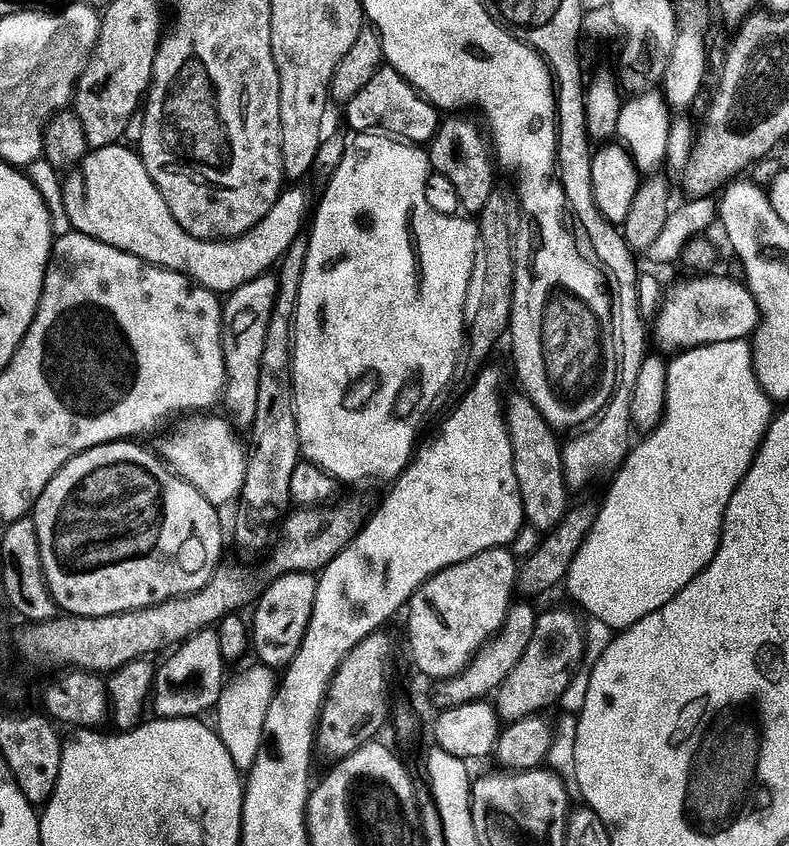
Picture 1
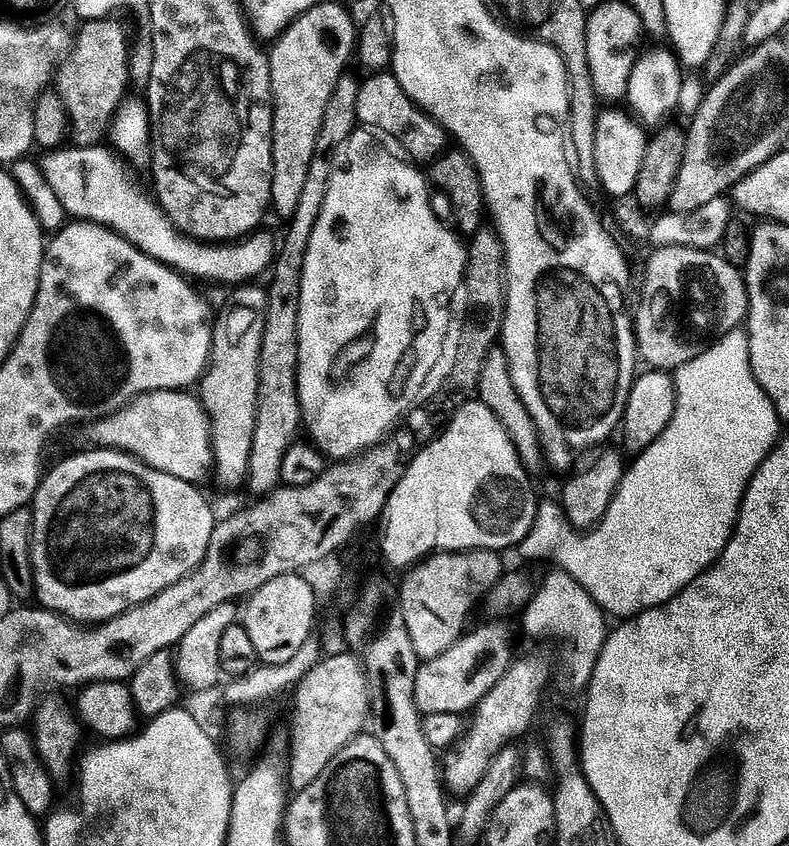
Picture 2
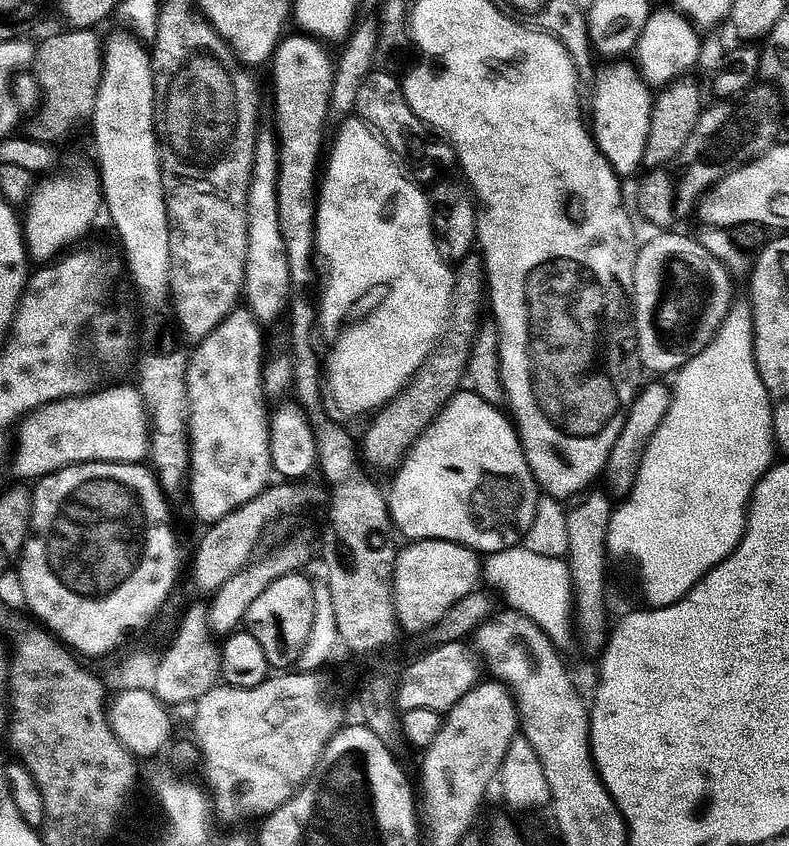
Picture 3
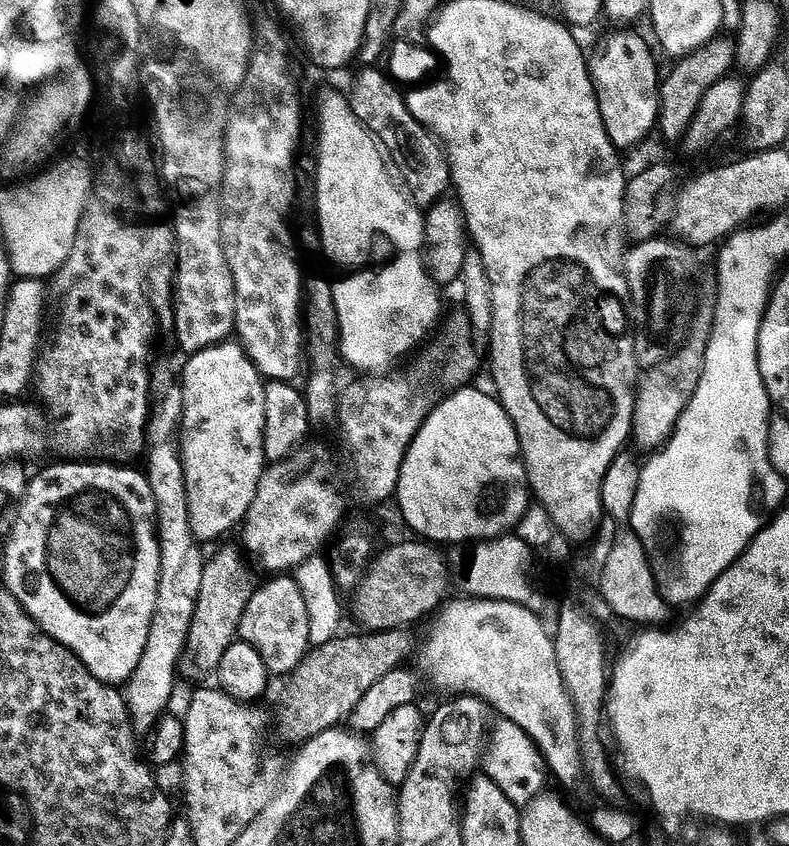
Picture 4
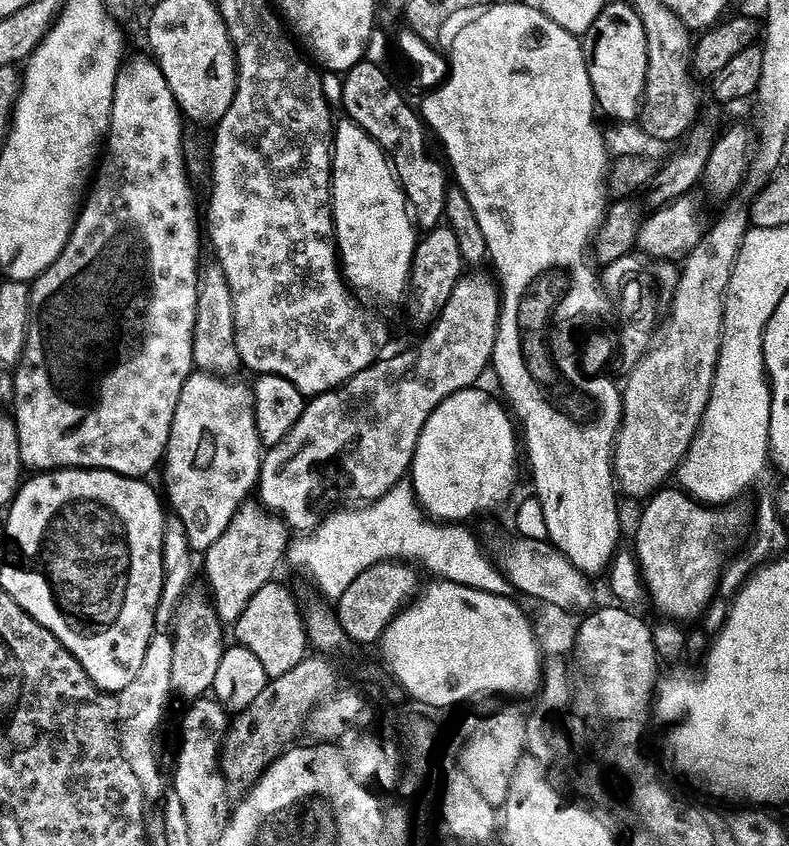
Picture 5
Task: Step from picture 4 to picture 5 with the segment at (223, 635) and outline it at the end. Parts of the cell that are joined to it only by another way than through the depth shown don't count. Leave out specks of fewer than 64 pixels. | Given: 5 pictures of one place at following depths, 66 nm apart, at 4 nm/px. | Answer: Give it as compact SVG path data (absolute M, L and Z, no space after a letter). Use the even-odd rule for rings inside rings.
M246 502L234 514L226 534L222 534L222 538L218 538L218 542L203 553L204 572L212 587L210 600L222 625L236 625L250 598L254 598L262 586L273 583L275 576L272 575L290 548L288 535L289 529L275 515L269 514L259 503Z

